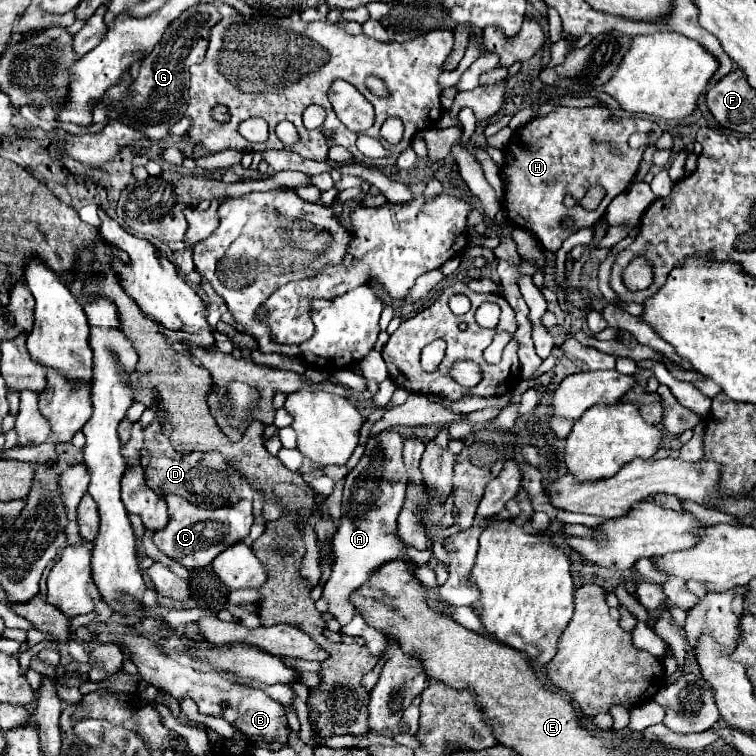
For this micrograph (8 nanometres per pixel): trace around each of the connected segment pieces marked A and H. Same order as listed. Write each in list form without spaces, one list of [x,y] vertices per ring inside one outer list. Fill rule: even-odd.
[[[384,430],[372,434],[366,442],[364,456],[350,470],[344,484],[342,496],[342,520],[332,542],[332,574],[324,584],[324,598],[330,604],[334,618],[344,626],[352,620],[356,608],[350,602],[354,590],[358,590],[380,566],[392,560],[408,560],[415,566],[414,560],[408,558],[406,546],[396,536],[396,520],[404,504],[406,494],[406,468],[402,462],[402,444],[404,438],[396,430]]]
[[[596,104],[590,108],[564,108],[562,106],[562,108],[552,110],[544,118],[530,120],[526,126],[522,126],[512,136],[512,140],[506,148],[506,164],[502,166],[504,188],[506,188],[506,216],[510,218],[510,222],[516,228],[524,228],[524,230],[536,234],[540,244],[550,252],[556,252],[562,246],[562,242],[570,236],[568,232],[594,226],[598,220],[604,218],[606,208],[612,202],[612,198],[630,188],[630,184],[638,172],[644,150],[642,148],[632,150],[628,146],[628,138],[634,132],[642,132],[644,124],[646,122],[642,118],[616,118],[604,104]],[[592,142],[598,142],[598,148],[592,148]],[[596,184],[600,184],[606,190],[606,196],[602,198],[598,208],[586,210],[584,206],[574,206],[574,208],[564,206],[566,194],[572,194],[574,198],[582,200],[586,196],[588,188],[596,186]],[[566,216],[574,218],[574,226],[568,230],[560,228],[560,220]]]

